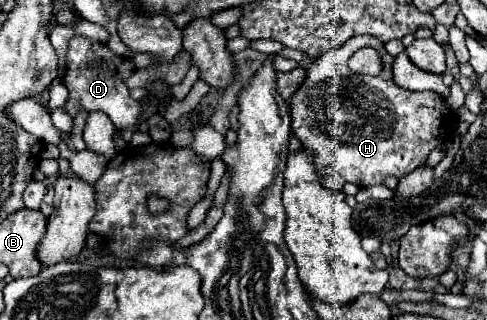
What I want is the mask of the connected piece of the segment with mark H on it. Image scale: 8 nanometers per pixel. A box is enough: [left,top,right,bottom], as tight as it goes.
[290,35,454,186]

